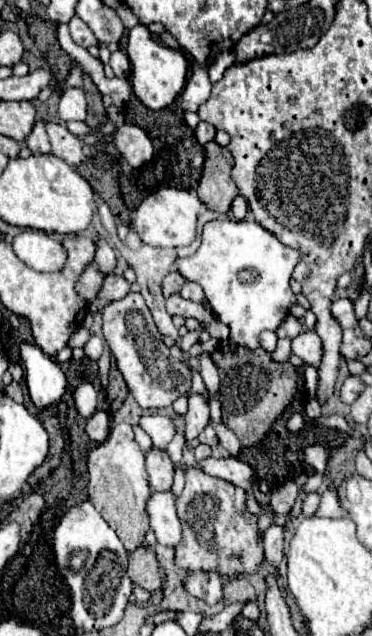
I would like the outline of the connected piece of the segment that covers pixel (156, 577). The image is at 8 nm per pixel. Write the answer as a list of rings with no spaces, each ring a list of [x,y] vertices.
[[[139,546],[133,554],[129,554],[127,574],[133,580],[133,584],[149,592],[157,592],[163,582],[159,560],[151,546]]]

